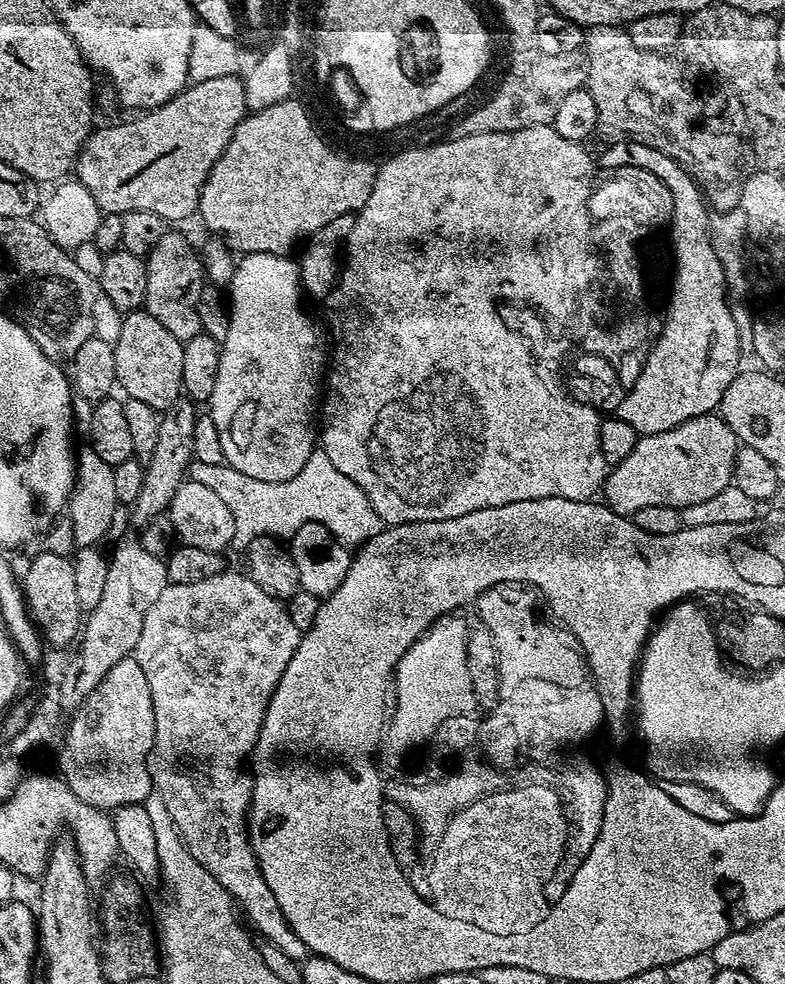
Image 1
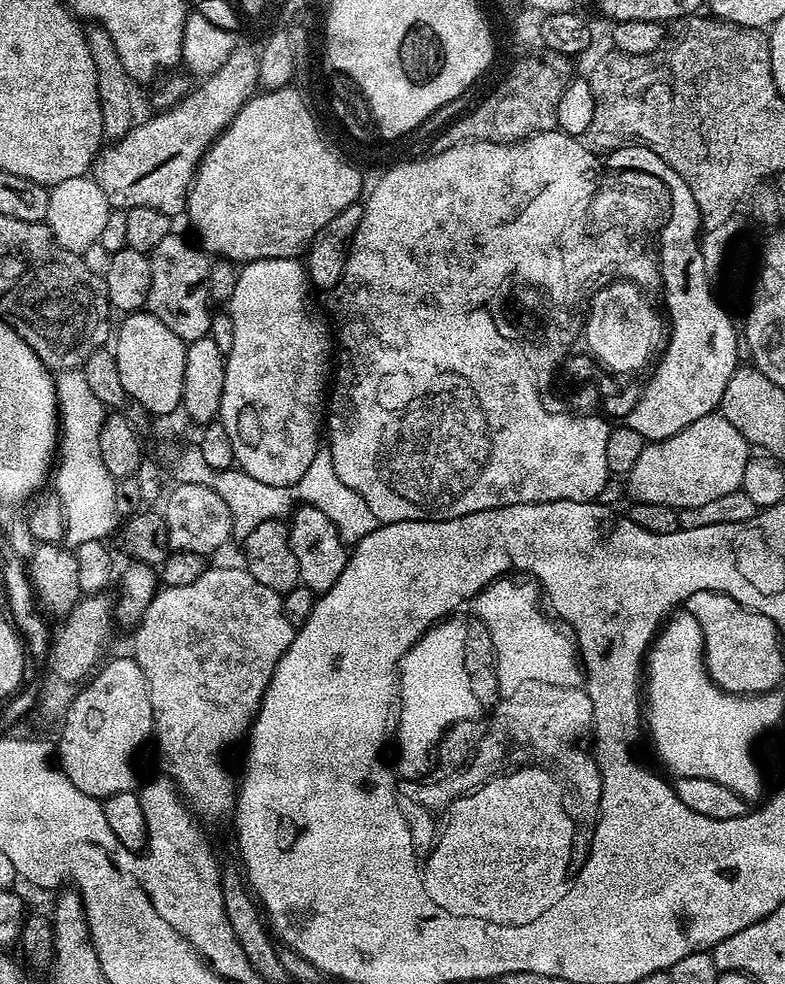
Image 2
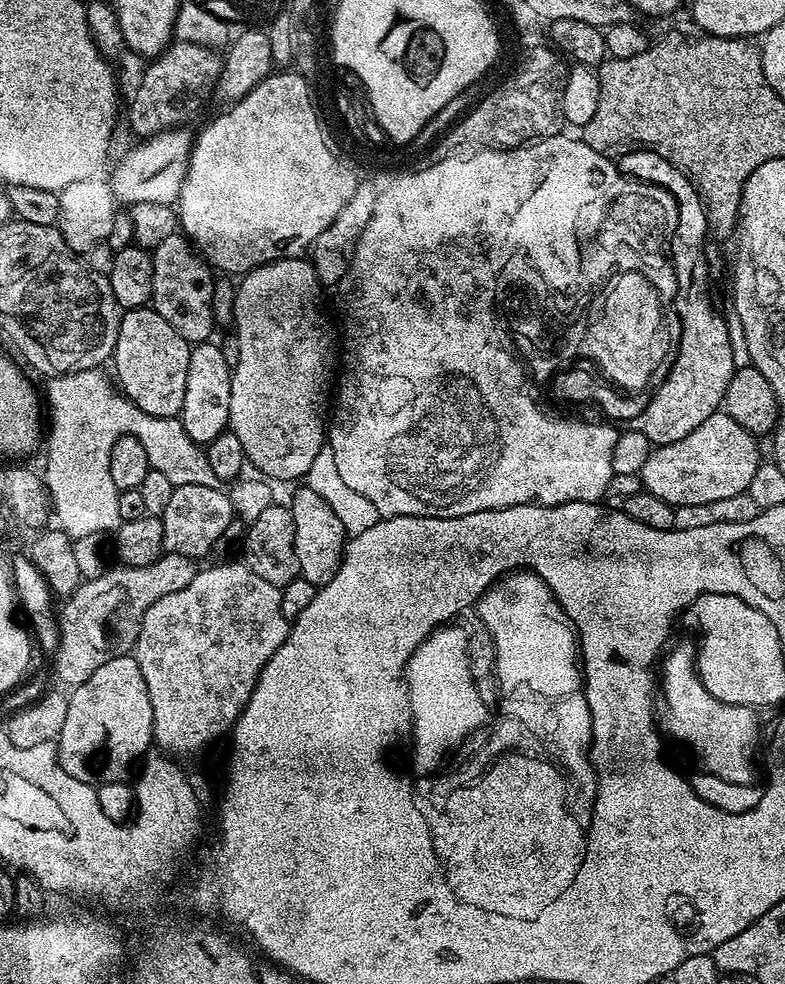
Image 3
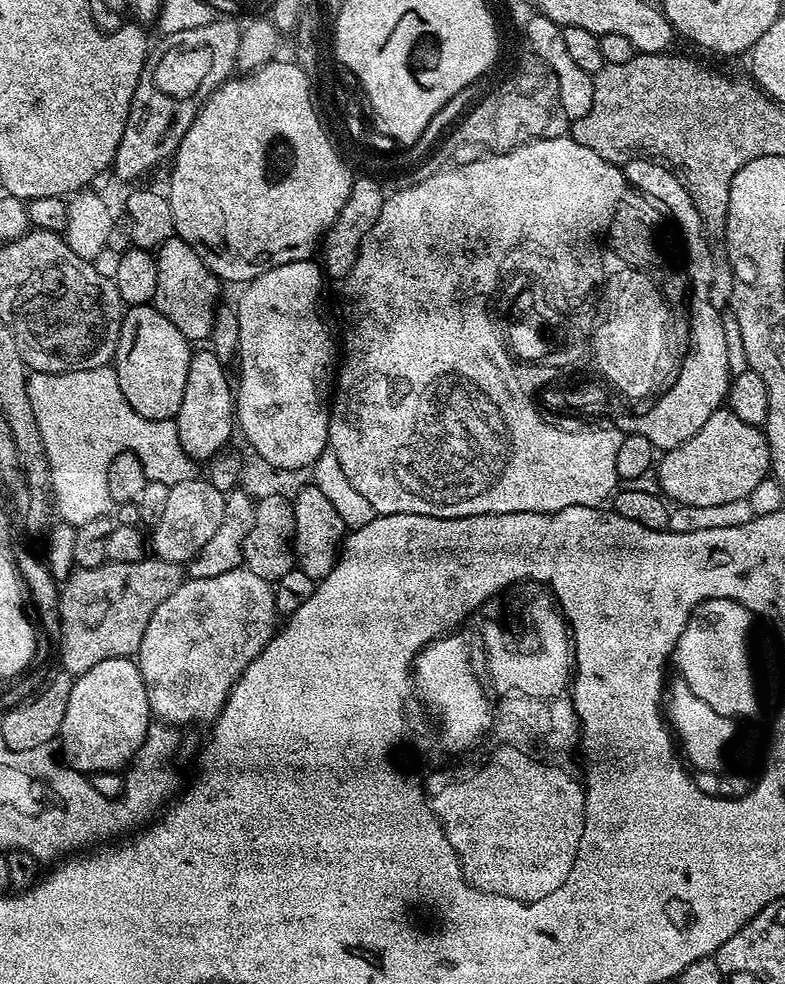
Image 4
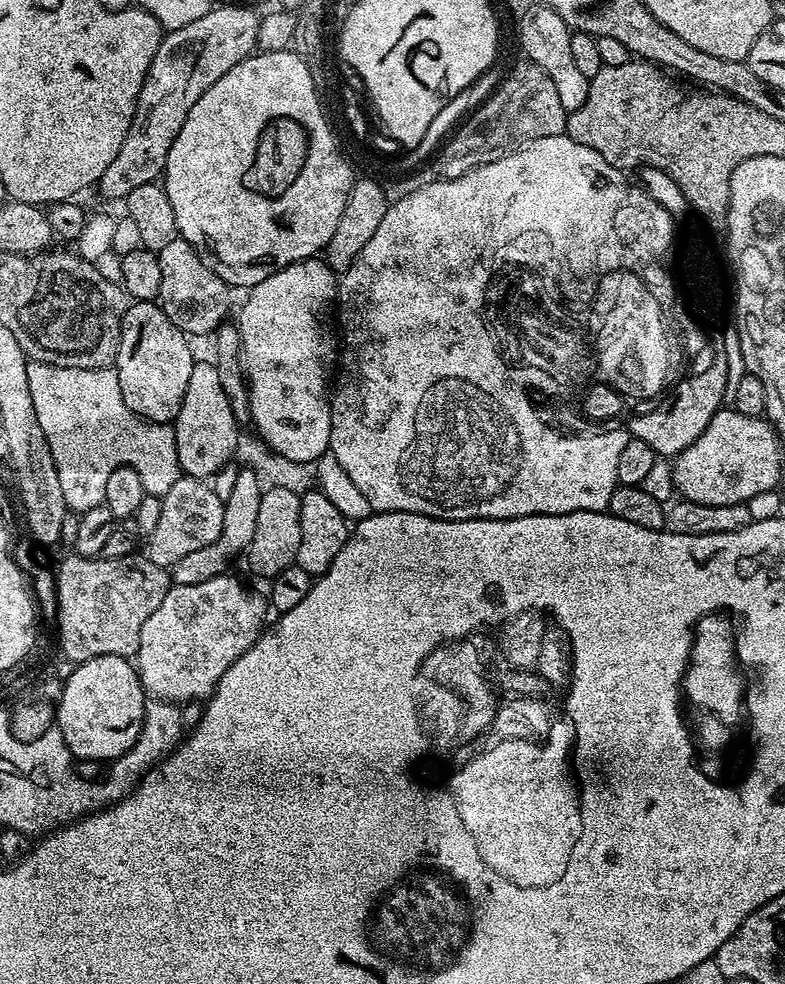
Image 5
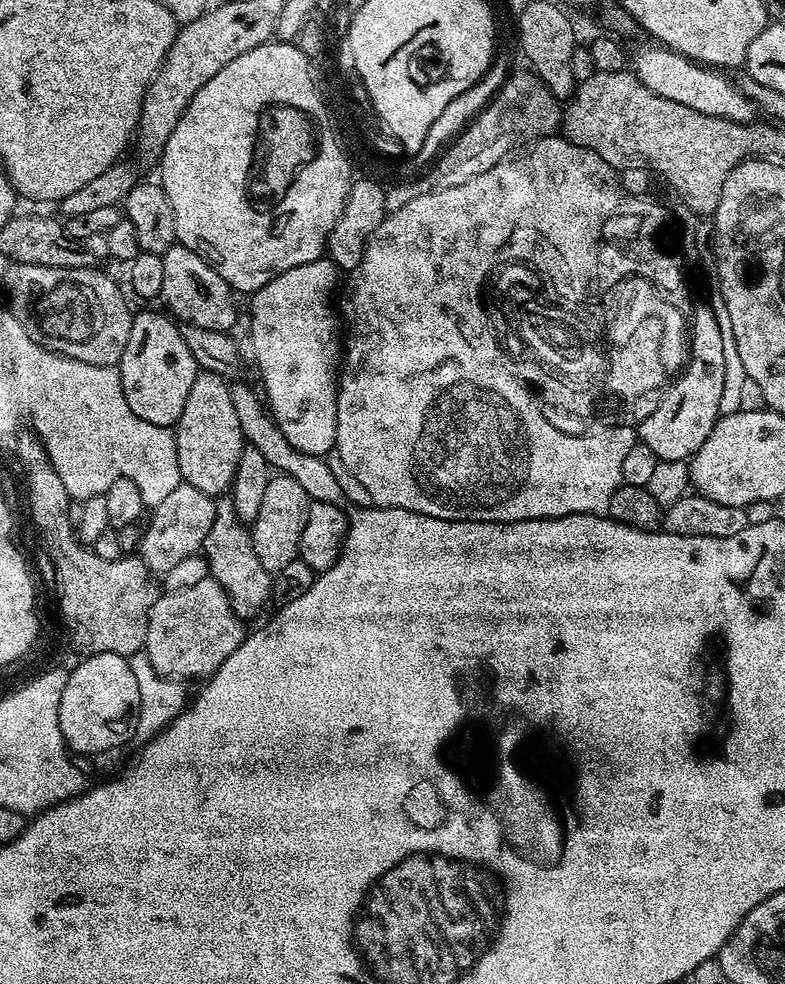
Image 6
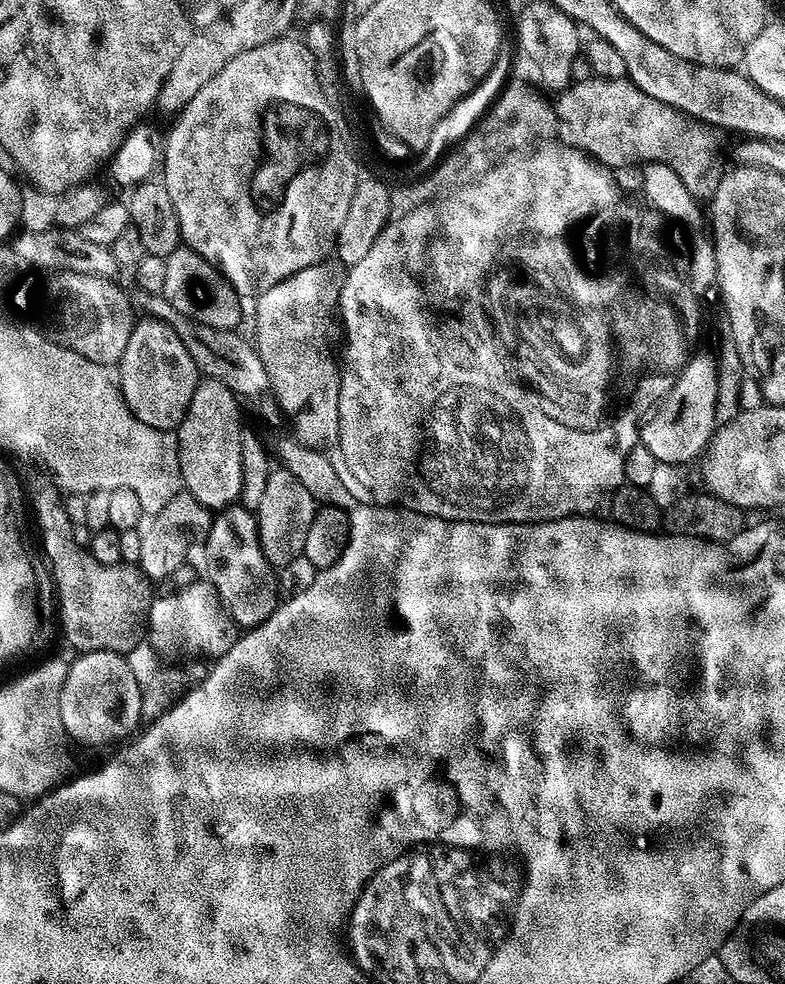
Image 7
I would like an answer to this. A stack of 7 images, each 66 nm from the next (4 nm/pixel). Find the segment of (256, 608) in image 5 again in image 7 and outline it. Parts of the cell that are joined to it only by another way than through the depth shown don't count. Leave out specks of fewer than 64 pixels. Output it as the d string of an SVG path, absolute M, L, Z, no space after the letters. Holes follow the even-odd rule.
M197 582L185 588L171 590L165 596L157 595L148 611L146 640L157 652L201 652L215 658L226 654L234 646L238 635L235 621L219 602L219 596L207 582Z

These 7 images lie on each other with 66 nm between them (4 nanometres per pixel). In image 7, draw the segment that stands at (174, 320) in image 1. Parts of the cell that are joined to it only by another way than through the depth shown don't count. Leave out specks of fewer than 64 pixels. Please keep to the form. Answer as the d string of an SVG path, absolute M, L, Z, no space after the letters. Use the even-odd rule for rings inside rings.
M187 246L174 250L174 254L164 257L166 262L166 286L163 295L178 310L178 314L186 314L194 322L202 322L202 326L214 326L229 330L239 329L240 303L242 297L236 287L220 273L206 258Z

